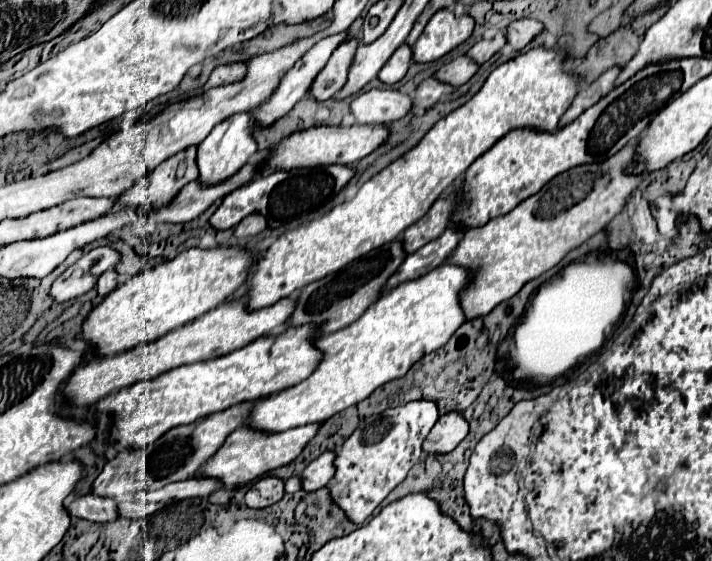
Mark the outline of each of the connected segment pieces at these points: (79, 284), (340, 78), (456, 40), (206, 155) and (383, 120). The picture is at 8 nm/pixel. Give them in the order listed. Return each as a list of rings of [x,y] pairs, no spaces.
[[[107,246],[93,248],[55,278],[49,296],[55,302],[67,302],[75,296],[81,296],[95,286],[99,274],[103,274],[109,268],[115,268],[117,262],[119,262],[119,254],[115,250]]]
[[[347,40],[333,50],[327,66],[317,74],[317,78],[313,80],[313,84],[309,88],[311,98],[315,98],[317,102],[325,102],[343,88],[343,82],[345,82],[345,76],[347,76],[355,50],[357,50],[355,40]]]
[[[439,10],[425,26],[423,34],[413,46],[413,62],[427,64],[435,62],[461,42],[465,42],[473,32],[473,18],[463,14],[455,16],[451,10]]]
[[[247,112],[235,114],[221,122],[211,130],[211,134],[197,146],[197,168],[199,168],[199,182],[203,186],[215,186],[237,174],[247,160],[257,152],[257,144],[253,140],[253,126]]]
[[[369,90],[351,102],[351,112],[359,124],[389,124],[407,116],[413,98],[399,90]]]

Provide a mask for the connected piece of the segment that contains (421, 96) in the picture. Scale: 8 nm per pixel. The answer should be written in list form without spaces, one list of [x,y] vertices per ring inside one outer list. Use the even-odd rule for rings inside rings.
[[[429,78],[423,84],[419,84],[419,88],[415,90],[415,110],[419,110],[419,108],[427,110],[427,108],[435,106],[443,96],[453,94],[455,90],[457,90],[457,86],[445,84],[437,78]]]

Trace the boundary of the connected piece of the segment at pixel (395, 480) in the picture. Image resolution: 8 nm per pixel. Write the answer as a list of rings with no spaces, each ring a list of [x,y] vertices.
[[[417,400],[365,418],[365,422],[343,442],[333,460],[335,474],[329,482],[329,496],[333,504],[343,510],[347,520],[353,524],[365,522],[387,494],[405,480],[407,472],[419,462],[421,442],[435,422],[437,406],[429,400]]]

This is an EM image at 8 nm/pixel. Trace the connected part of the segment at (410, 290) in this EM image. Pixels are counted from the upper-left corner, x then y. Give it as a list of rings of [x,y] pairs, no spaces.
[[[445,264],[383,294],[351,326],[319,338],[315,348],[323,358],[313,374],[297,386],[255,402],[243,424],[267,434],[279,434],[303,424],[321,424],[337,412],[365,400],[385,382],[405,376],[423,354],[445,346],[451,334],[465,322],[457,292],[465,282],[469,282],[469,272]]]

